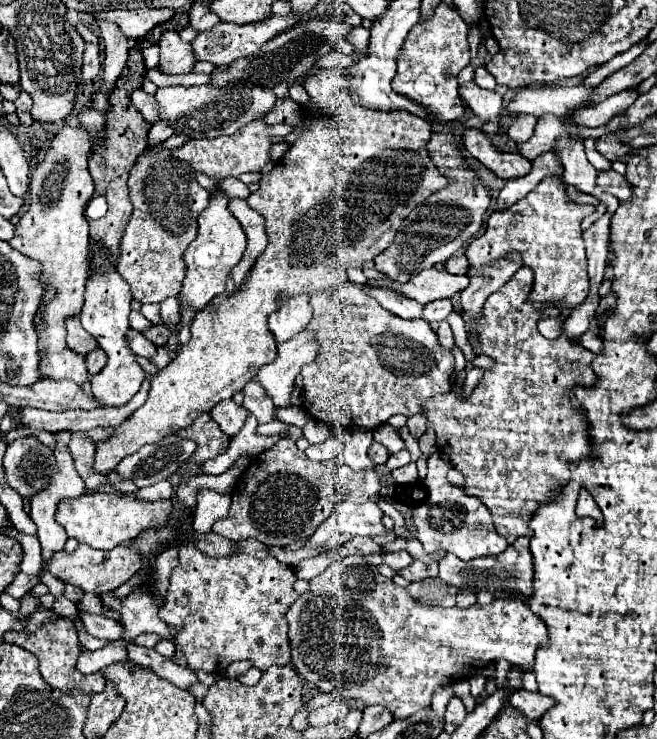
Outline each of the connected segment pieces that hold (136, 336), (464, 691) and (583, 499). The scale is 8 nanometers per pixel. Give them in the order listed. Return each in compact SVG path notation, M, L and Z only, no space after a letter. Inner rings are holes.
M132 329L132 333L128 335L128 341L130 341L130 349L132 349L136 355L146 357L146 359L150 359L150 357L156 355L156 345L154 345L152 341L148 341L140 331L134 331L134 329Z
M466 679L456 681L456 683L452 685L452 689L454 689L454 695L464 703L466 711L470 713L470 711L476 707L476 701L474 701L474 699L472 699L472 695L470 695L470 685L468 685L468 681L466 681Z
M582 491L582 493L580 493L580 497L578 497L576 513L578 513L580 517L592 517L592 519L596 521L597 526L602 526L602 511L598 509L598 505L594 505L594 499L592 499L586 491Z

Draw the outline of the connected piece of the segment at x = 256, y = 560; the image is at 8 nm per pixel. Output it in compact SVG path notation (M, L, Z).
M256 539L238 543L238 553L230 557L208 557L194 545L182 545L180 563L170 575L170 587L166 603L160 607L160 619L170 627L180 627L176 643L188 659L190 669L202 669L206 673L220 673L234 661L252 661L254 667L266 671L272 665L290 663L288 625L284 619L286 609L298 599L292 589L296 575L290 565L276 561L268 547Z

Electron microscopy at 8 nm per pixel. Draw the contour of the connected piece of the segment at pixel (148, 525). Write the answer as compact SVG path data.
M86 493L74 501L62 501L58 507L58 523L66 529L68 537L78 539L80 543L86 543L94 549L110 551L118 545L134 541L140 533L148 529L160 529L166 525L174 511L172 499L166 501L144 501L136 499L134 495L116 495L116 493Z

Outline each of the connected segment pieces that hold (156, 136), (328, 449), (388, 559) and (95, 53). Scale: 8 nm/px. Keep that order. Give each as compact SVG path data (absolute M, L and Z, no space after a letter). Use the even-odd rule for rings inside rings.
M158 121L152 125L150 133L148 133L148 141L150 143L160 143L160 141L166 141L168 137L174 135L174 129L168 125L168 121Z
M328 437L320 445L310 445L306 449L306 457L312 461L330 461L342 453L342 439L340 437Z
M396 551L396 553L386 553L382 555L384 557L384 563L390 565L394 571L400 571L404 567L408 567L412 563L412 557L406 553L406 551Z
M86 43L84 51L84 65L82 65L82 77L86 81L96 81L102 75L102 65L100 65L100 49L94 43Z

